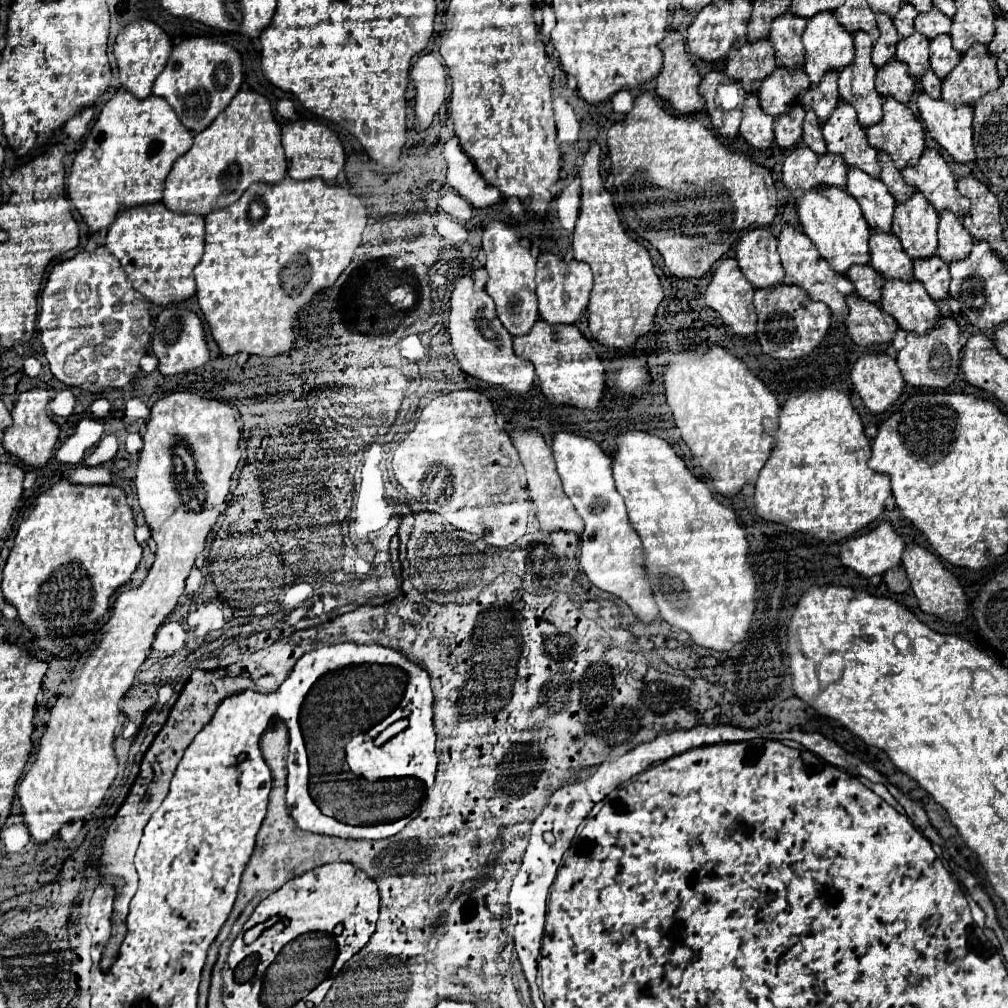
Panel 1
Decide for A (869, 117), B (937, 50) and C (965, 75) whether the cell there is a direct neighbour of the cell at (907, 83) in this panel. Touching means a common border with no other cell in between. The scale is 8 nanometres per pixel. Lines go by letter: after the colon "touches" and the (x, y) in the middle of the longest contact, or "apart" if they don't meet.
A: touches (875, 85)
B: apart
C: apart

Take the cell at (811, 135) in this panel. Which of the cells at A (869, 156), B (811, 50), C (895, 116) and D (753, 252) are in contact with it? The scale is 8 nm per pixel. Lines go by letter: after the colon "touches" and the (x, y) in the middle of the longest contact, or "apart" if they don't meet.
A: touches (823, 139)
B: apart
C: apart
D: apart

